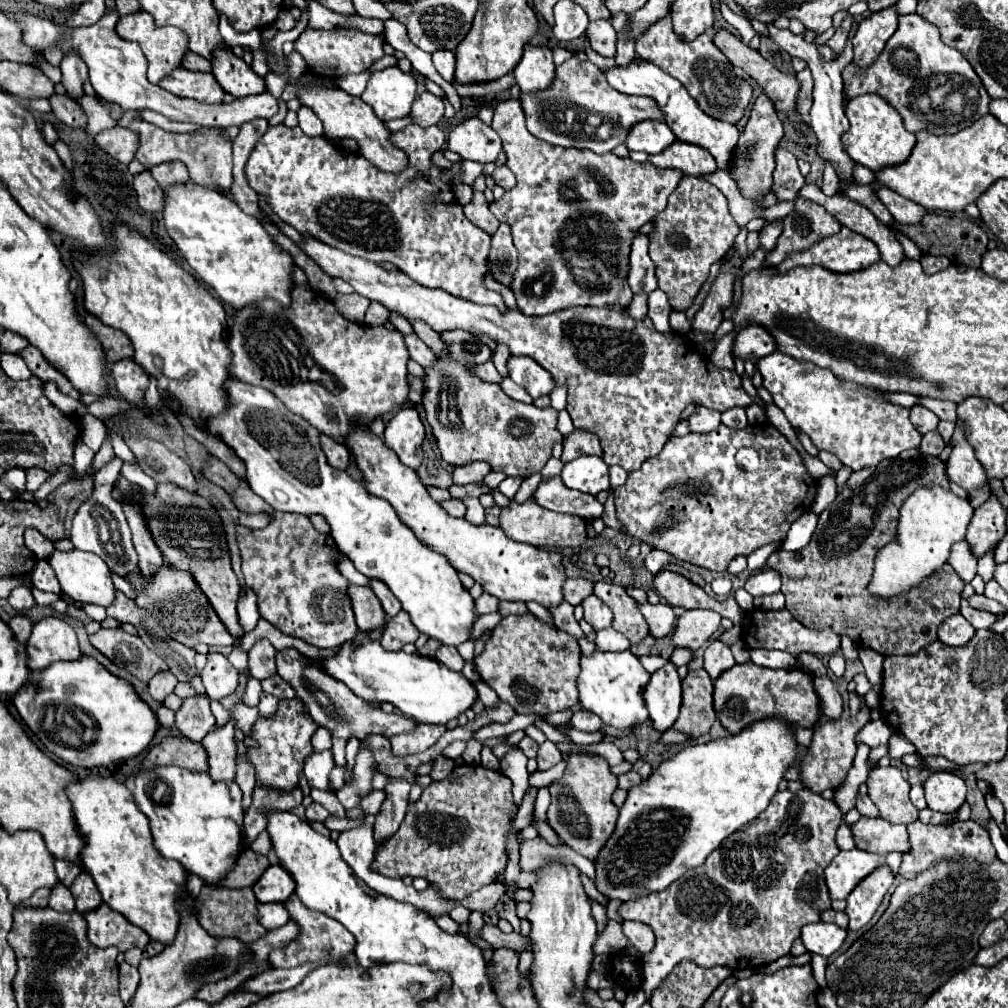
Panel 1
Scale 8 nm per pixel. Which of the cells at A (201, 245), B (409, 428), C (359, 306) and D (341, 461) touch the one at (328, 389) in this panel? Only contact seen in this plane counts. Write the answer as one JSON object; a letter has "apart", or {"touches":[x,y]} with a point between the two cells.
{"A":{"touches":[271,298]},"B":{"touches":[396,410]},"C":{"touches":[345,317]},"D":{"touches":[331,438]}}

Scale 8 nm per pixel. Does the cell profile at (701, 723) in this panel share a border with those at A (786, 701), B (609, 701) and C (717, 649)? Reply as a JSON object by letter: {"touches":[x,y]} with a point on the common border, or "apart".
{"A":{"touches":[712,701]},"B":"apart","C":{"touches":[707,674]}}

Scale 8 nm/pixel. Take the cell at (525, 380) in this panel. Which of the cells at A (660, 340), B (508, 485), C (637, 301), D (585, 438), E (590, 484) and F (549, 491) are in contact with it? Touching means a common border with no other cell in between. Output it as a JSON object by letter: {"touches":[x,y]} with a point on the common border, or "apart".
{"A":{"touches":[537,364]},"B":"apart","C":"apart","D":"apart","E":"apart","F":"apart"}

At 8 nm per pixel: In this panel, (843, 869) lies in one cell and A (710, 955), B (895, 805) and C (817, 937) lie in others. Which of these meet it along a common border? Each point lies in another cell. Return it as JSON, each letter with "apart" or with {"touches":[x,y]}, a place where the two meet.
{"A":{"touches":[825,879]},"B":"apart","C":"apart"}

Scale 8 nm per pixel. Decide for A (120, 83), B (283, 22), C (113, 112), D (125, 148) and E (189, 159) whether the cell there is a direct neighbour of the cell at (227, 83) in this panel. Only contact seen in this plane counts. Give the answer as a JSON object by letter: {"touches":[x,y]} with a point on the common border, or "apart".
{"A":{"touches":[250,95]},"B":"apart","C":"apart","D":"apart","E":"apart"}

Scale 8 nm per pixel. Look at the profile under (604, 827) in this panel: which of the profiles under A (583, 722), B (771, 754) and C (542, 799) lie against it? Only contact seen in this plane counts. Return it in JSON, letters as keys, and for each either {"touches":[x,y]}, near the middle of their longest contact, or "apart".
{"A":"apart","B":{"touches":[609,835]},"C":{"touches":[549,803]}}

